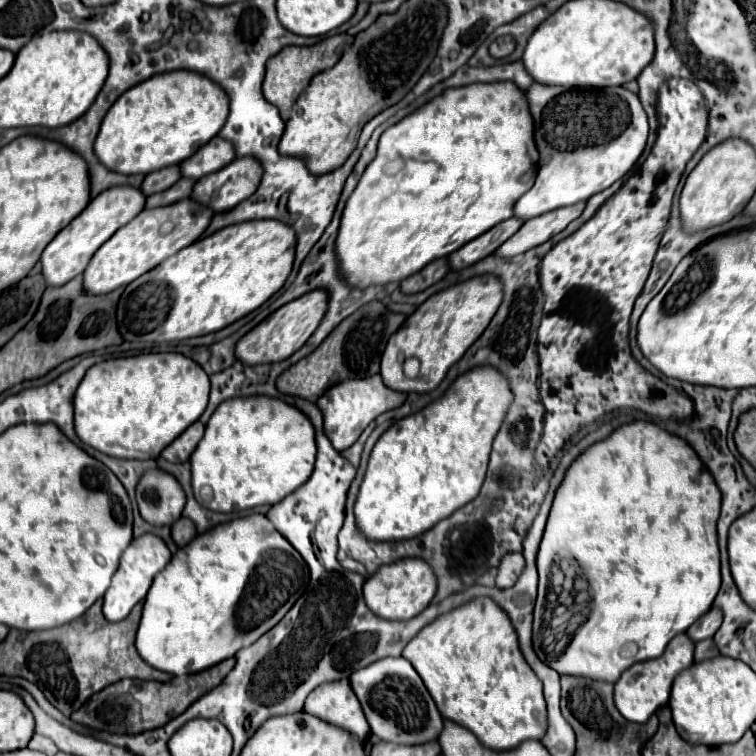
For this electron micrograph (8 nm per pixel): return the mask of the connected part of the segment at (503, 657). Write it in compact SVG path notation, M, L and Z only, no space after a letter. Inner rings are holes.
M478 597L450 613L444 613L438 621L422 629L418 637L406 645L402 655L414 665L414 669L418 669L418 675L434 697L442 717L470 729L484 747L492 751L510 751L528 739L540 741L546 735L548 711L542 683L524 661L508 615L490 597Z

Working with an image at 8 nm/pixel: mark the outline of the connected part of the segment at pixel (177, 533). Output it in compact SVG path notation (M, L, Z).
M180 517L174 525L172 525L172 539L176 543L176 547L184 547L186 543L190 543L196 537L196 527L190 519Z

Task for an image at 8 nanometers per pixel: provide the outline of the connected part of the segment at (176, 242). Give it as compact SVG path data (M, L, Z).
M192 199L178 201L174 205L144 209L138 213L128 225L120 227L90 259L84 271L86 293L106 295L118 287L126 287L140 275L154 269L158 263L178 253L182 247L192 245L208 227L212 219L212 211L206 205L200 205Z

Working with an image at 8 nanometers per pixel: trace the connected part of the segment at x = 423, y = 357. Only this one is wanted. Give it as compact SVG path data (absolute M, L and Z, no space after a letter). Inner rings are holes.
M492 275L474 277L450 289L444 289L430 299L426 299L390 337L382 353L382 381L388 389L400 393L430 393L434 391L448 369L466 353L466 349L482 335L490 319L494 317L502 301L502 285ZM409 358L420 362L420 372L416 379L406 379L402 373L402 363Z

